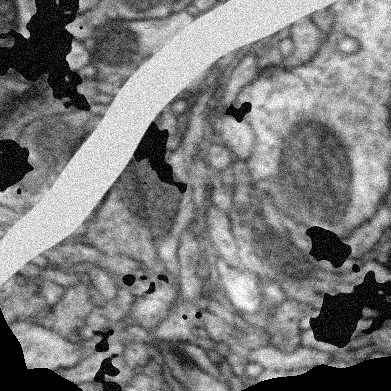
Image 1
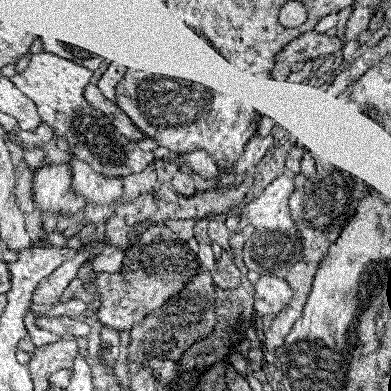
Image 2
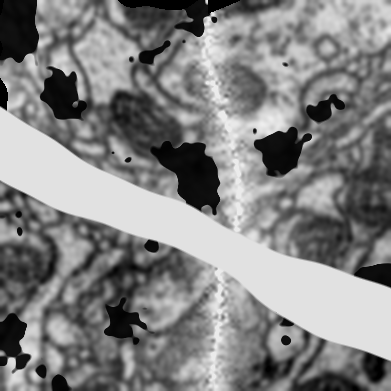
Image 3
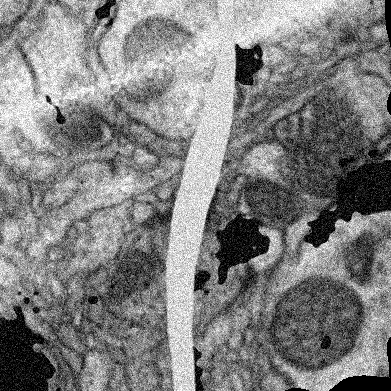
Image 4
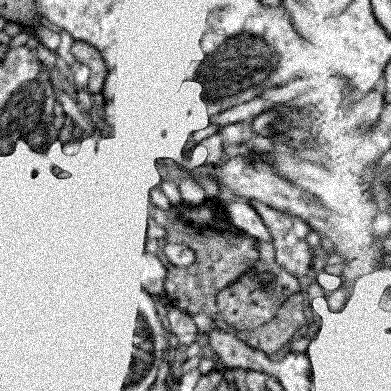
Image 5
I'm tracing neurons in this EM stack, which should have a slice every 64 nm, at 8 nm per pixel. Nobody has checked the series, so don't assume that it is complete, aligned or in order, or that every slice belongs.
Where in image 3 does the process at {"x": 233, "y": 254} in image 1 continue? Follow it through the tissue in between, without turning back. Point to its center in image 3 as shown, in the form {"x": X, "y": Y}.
{"x": 117, "y": 147}

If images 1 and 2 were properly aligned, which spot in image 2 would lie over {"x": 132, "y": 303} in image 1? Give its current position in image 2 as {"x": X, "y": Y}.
{"x": 51, "y": 307}

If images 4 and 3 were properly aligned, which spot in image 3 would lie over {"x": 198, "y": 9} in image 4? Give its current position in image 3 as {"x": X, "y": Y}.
{"x": 258, "y": 47}

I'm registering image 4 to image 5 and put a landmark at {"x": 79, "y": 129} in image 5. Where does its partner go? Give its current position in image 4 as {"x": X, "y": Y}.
{"x": 266, "y": 131}

